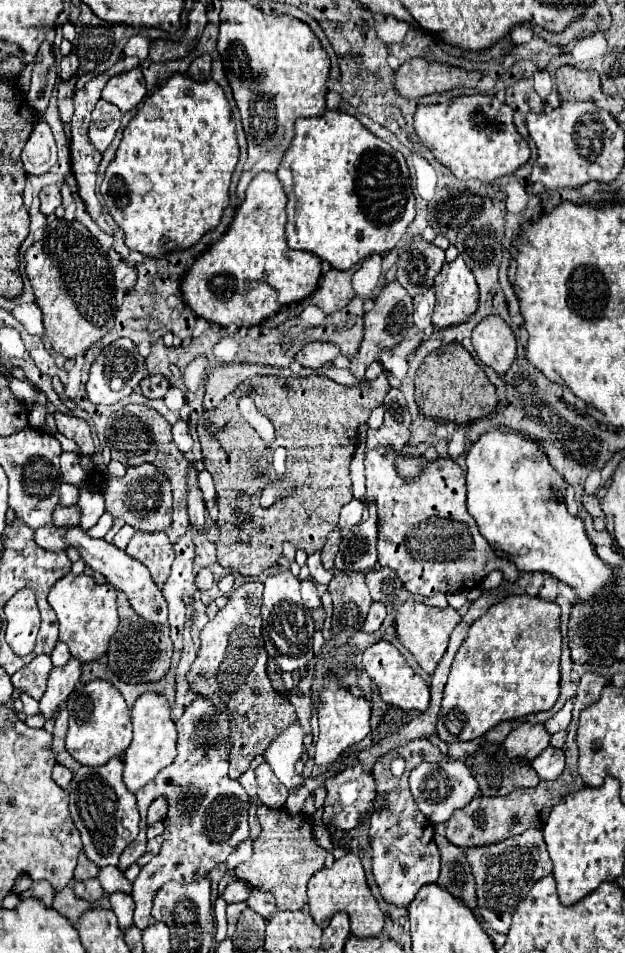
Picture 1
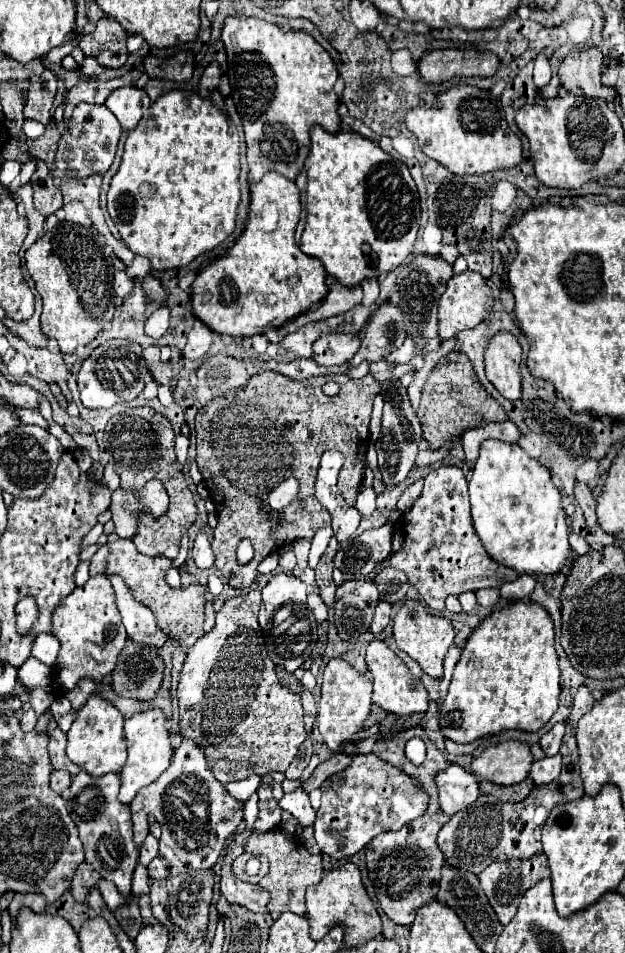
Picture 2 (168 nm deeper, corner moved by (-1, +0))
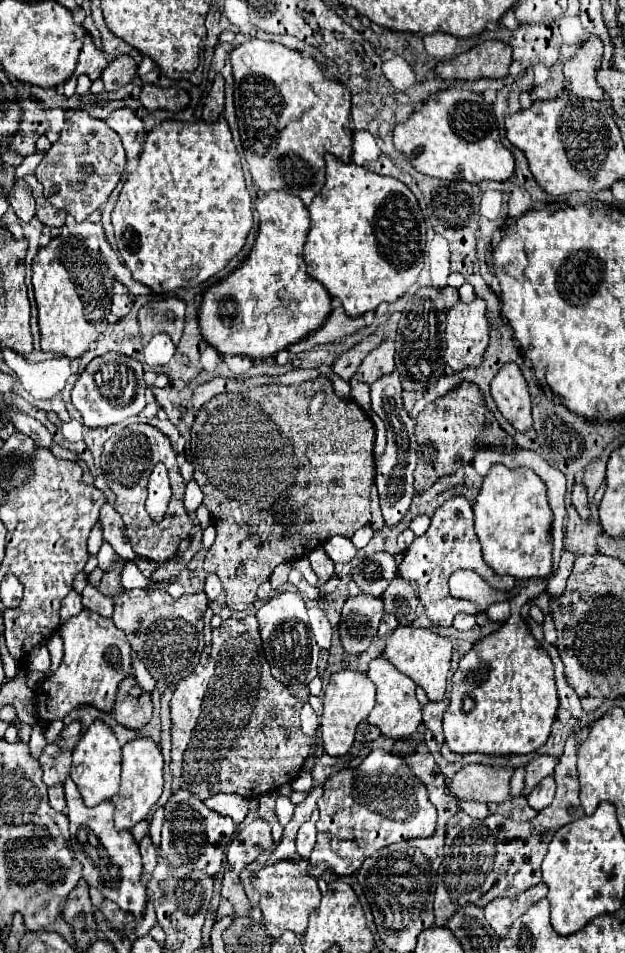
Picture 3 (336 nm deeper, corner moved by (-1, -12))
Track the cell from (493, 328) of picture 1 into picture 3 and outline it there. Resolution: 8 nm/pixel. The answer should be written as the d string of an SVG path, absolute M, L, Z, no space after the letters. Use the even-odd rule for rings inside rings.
M505 364L501 372L493 378L491 396L499 408L499 412L517 428L531 428L531 400L527 392L527 382L517 364Z

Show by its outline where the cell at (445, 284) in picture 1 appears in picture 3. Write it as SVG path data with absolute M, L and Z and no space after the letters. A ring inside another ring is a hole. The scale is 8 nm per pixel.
M475 296L467 304L459 300L453 308L449 308L445 342L445 362L453 372L481 364L481 356L489 342L485 300Z

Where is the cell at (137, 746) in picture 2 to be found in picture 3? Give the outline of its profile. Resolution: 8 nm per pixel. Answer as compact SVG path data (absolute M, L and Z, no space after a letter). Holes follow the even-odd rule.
M135 738L123 746L123 772L121 788L113 798L115 804L115 826L119 830L133 828L139 820L147 818L153 804L163 792L163 754L151 738Z

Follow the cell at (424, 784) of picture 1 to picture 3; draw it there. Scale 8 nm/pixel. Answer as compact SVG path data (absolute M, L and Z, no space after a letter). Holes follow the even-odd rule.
M461 800L461 802L459 802L459 810L463 810L465 814L469 814L471 818L485 818L485 816L489 814L487 804L481 804L481 802L467 802L467 800Z

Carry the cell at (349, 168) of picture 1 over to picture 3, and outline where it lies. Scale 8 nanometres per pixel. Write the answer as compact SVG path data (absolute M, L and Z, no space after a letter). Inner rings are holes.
M333 154L325 156L325 184L317 196L321 196L321 208L309 208L311 228L305 240L303 258L307 272L319 280L331 296L337 296L349 316L361 316L369 310L377 310L381 302L395 302L417 280L423 268L425 250L425 220L419 210L413 192L397 178L375 174L355 162L341 162Z

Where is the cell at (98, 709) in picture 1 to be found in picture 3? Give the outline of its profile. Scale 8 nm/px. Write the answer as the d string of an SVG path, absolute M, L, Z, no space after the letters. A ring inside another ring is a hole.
M95 720L73 750L71 778L77 784L85 804L97 806L99 802L109 800L119 792L119 776L121 776L121 744L117 742L115 732L105 722Z

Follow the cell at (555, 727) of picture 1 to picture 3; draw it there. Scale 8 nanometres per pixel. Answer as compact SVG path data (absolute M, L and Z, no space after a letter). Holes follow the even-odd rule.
M549 754L537 756L535 760L531 760L531 762L527 764L527 768L525 768L527 774L525 774L525 792L523 792L523 794L527 796L541 778L553 774L555 764L557 764L557 758L555 758L555 756L549 756Z

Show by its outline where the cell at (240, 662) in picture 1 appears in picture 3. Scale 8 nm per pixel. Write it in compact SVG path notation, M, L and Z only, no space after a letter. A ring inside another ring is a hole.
M253 614L243 620L223 620L219 628L213 628L211 636L211 644L201 652L199 664L185 680L175 684L171 700L171 774L179 780L181 788L195 792L201 800L219 792L259 798L261 794L293 782L303 768L303 760L309 754L309 738L305 738L299 724L303 704L285 684L271 676L267 660L261 658L259 624Z

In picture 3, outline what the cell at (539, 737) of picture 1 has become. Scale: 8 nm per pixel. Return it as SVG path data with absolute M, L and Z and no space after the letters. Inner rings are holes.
M469 764L459 770L449 790L459 800L475 800L475 802L505 802L511 800L511 776L513 768L493 768L487 764Z

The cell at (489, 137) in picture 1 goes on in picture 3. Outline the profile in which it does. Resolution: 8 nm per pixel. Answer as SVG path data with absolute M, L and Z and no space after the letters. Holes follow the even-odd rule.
M449 88L431 94L421 110L413 112L407 122L397 124L393 130L393 142L411 158L413 166L427 176L465 180L469 184L509 180L513 176L515 158L501 144L495 120L491 104L487 104L481 94L465 88Z

